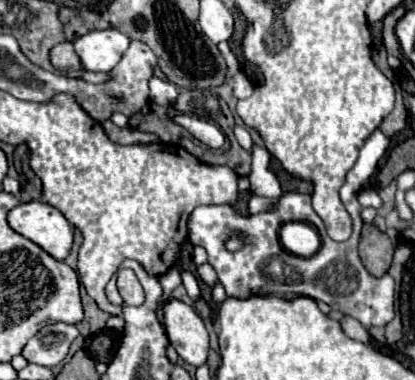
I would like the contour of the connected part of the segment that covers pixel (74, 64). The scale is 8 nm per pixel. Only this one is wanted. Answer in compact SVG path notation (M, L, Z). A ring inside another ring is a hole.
M60 42L50 50L50 62L56 70L66 72L66 70L82 70L82 64L72 48L70 42Z

